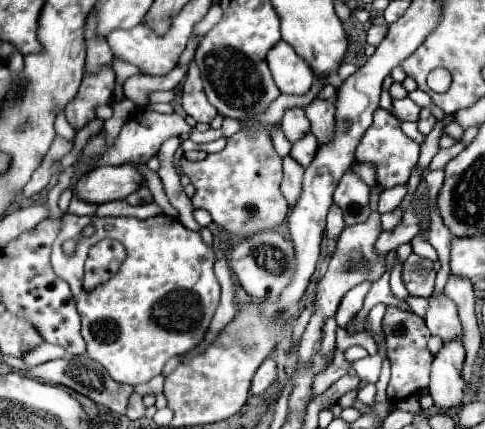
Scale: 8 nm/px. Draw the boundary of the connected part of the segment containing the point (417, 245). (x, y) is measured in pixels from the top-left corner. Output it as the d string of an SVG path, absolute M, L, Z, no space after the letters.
M425 231L419 232L410 242L412 245L412 250L417 255L430 259L431 261L435 262L438 260L438 255L435 249L424 240L423 235Z

